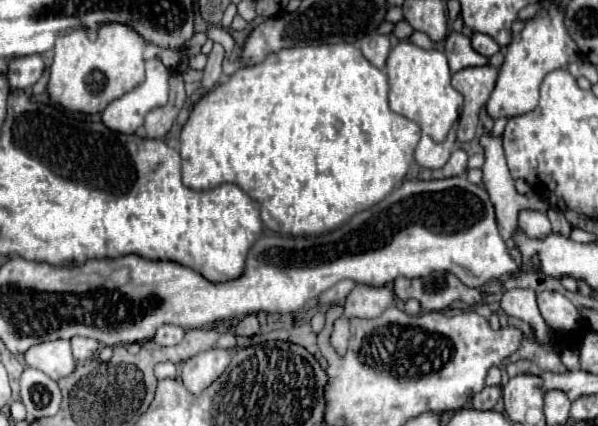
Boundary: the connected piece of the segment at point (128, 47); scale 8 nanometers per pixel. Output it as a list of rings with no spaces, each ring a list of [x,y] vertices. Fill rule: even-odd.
[[[105,24],[99,40],[89,40],[85,32],[69,32],[55,42],[55,58],[49,68],[49,98],[69,112],[103,112],[109,102],[131,92],[145,80],[143,50],[145,40],[125,24]]]

